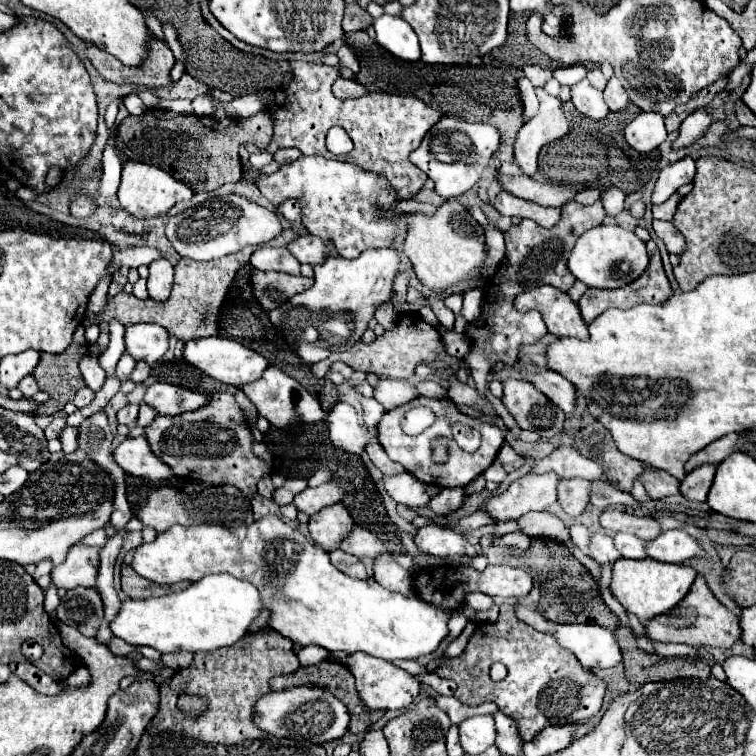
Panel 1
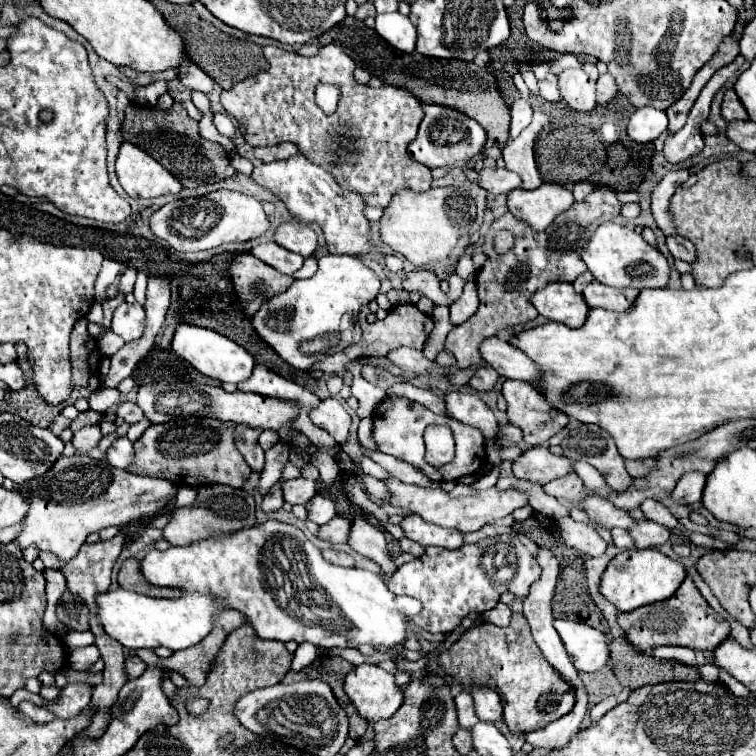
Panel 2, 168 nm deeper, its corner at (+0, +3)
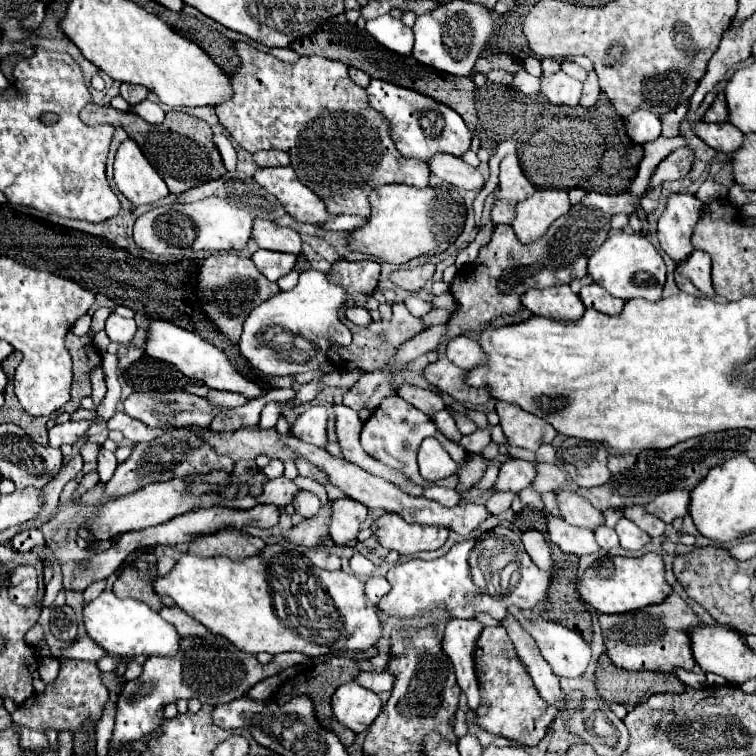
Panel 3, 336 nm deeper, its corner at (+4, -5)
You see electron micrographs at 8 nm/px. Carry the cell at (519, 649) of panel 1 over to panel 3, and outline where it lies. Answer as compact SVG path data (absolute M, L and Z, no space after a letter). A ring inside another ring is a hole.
M503 626L485 628L481 632L475 650L475 668L481 688L481 704L475 710L475 722L483 730L513 740L521 746L535 746L545 736L549 724L557 718L559 710L547 706L531 682L531 676L523 668L515 654L511 638Z

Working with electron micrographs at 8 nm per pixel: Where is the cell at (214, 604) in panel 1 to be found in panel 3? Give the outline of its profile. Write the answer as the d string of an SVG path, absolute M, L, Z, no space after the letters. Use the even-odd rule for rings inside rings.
M105 590L89 604L83 604L83 626L89 638L109 654L119 654L127 658L135 658L139 654L173 656L179 650L179 634L175 626L165 622L147 604L131 598L121 600L111 590Z

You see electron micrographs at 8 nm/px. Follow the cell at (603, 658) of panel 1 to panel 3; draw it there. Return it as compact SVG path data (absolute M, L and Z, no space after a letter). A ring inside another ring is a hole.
M510 606L507 614L521 622L525 630L535 638L541 656L549 662L557 676L577 678L585 672L591 658L591 648L577 632L549 620L531 624L531 620L527 620L516 606Z

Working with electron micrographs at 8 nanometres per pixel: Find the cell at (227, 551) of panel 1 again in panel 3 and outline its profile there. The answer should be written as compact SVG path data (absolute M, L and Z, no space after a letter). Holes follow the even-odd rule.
M269 544L265 546L265 550L257 556L251 558L243 558L243 560L231 560L227 556L217 556L217 558L201 558L201 556L193 556L193 554L183 554L181 560L175 564L175 568L165 576L165 578L157 578L153 582L153 588L157 594L167 594L175 600L175 604L179 608L183 608L187 614L191 614L195 620L199 620L207 630L211 630L213 634L225 636L229 642L233 642L239 650L247 652L247 654L279 654L279 652L301 652L305 656L321 656L321 654L329 654L329 652L337 652L337 650L367 650L371 646L375 646L375 642L381 638L381 628L379 628L379 618L375 612L375 606L369 602L369 598L365 596L365 584L355 576L355 574L347 574L343 570L319 570L311 564L311 560L301 554L295 548L289 548L285 544Z

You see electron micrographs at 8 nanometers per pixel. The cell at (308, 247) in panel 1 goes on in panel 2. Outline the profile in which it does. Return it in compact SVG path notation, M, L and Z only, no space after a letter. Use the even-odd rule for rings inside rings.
M289 222L289 224L281 224L275 230L275 242L291 252L309 258L317 248L317 234L307 224Z

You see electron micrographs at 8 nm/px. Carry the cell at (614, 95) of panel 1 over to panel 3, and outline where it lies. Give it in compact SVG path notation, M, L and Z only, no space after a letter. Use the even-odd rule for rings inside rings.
M589 72L587 74L587 80L583 82L583 92L581 92L581 106L585 108L591 108L595 102L597 102L597 96L599 96L599 84L597 84L597 76L595 72Z

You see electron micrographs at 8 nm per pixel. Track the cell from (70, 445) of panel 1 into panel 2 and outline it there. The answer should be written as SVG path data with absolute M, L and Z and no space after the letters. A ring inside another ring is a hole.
M93 424L93 426L85 426L85 428L77 430L77 432L73 434L71 444L75 446L75 450L77 450L79 454L83 454L83 452L87 452L87 450L95 448L95 446L99 444L99 440L101 440L101 438L103 438L103 434L101 434L99 426L97 426L97 424Z

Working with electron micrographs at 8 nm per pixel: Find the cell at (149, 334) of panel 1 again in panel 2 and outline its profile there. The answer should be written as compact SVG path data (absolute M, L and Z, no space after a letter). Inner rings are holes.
M119 304L113 314L111 330L119 334L125 342L139 340L145 330L145 312L141 304Z

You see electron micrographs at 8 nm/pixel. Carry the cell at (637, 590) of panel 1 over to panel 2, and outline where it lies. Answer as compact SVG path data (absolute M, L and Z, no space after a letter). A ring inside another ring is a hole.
M657 548L625 550L609 562L609 566L601 578L601 594L611 604L615 604L619 612L629 612L639 606L647 606L651 602L661 602L661 600L671 598L677 592L679 584L683 584L685 576L687 576L685 566L681 562L675 562L669 556L661 554Z

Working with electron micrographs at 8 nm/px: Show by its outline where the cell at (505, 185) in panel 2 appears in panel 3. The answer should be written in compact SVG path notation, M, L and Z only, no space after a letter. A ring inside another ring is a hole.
M437 152L435 156L431 156L431 160L427 160L427 166L429 166L431 174L439 176L441 180L445 180L445 182L449 182L457 188L481 190L483 184L485 184L481 172L477 168L469 166L459 156Z

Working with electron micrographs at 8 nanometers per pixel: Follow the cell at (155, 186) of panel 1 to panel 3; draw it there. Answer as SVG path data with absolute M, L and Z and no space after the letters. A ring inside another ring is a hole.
M127 138L115 154L115 182L121 194L135 206L153 204L169 194L163 178L131 138Z

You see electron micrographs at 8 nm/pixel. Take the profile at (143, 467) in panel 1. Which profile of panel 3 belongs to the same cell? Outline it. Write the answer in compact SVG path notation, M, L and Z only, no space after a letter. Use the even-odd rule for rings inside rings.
M101 448L101 450L99 450L99 456L97 456L97 472L99 472L99 480L105 484L105 482L113 476L115 468L117 468L115 454L109 452L109 450L105 450L105 448Z

